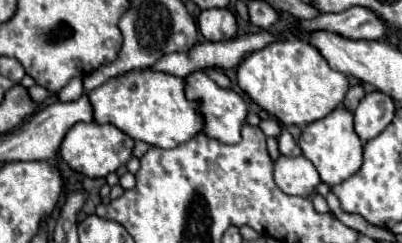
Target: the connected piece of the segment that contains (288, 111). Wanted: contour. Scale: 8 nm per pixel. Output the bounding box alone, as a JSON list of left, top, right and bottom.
[237,39,349,125]

